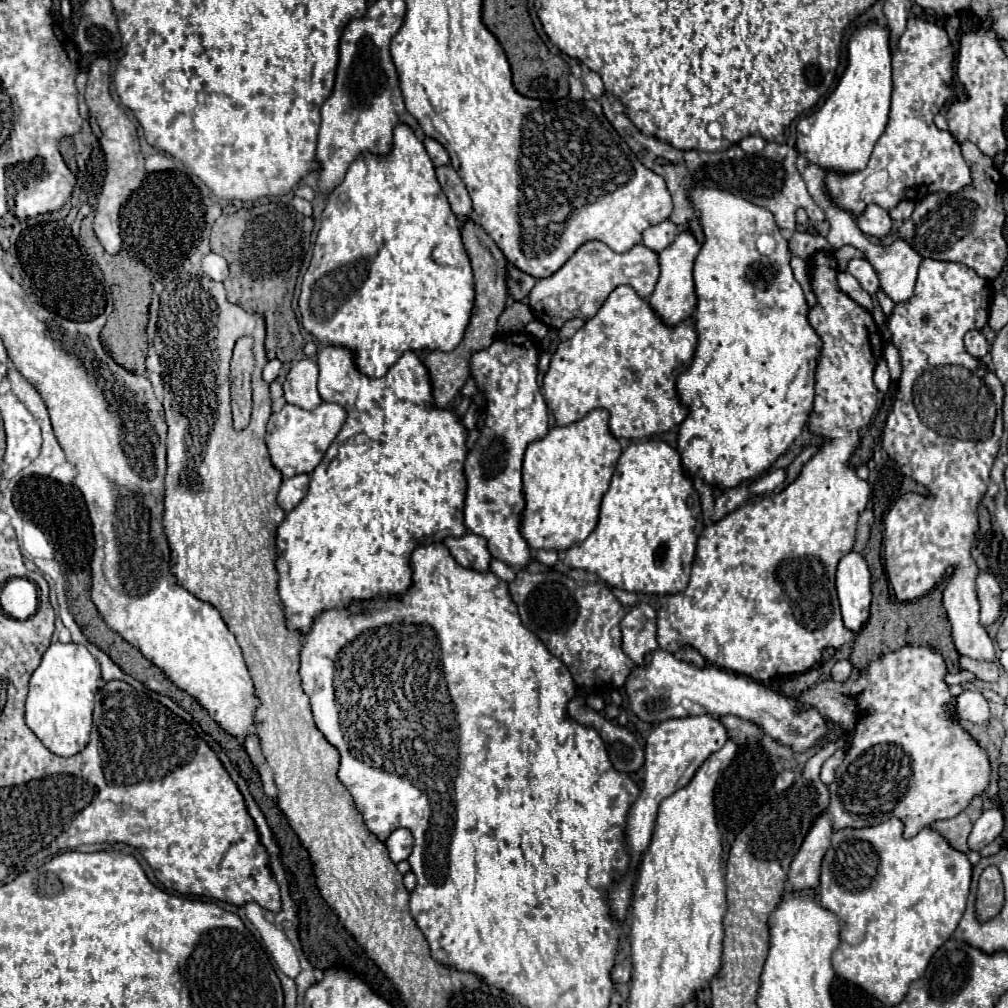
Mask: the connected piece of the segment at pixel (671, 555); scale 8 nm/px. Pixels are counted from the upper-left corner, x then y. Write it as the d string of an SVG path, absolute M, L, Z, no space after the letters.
M660 439L630 443L616 465L600 519L586 541L572 545L564 563L596 573L612 587L638 593L680 593L690 581L696 541L704 529L700 495L676 449Z

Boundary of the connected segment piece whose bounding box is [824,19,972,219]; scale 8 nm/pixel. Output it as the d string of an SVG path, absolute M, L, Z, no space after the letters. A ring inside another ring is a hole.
M908 19L906 31L900 35L898 47L892 55L894 91L890 123L878 139L866 169L854 173L826 171L826 195L854 219L860 217L870 203L894 209L894 205L904 199L918 201L924 195L938 191L960 193L970 185L972 175L960 153L960 143L954 141L948 131L940 131L934 125L934 115L952 93L952 57L954 51L942 27L922 19ZM878 171L884 171L884 191L872 193L866 187L866 179Z

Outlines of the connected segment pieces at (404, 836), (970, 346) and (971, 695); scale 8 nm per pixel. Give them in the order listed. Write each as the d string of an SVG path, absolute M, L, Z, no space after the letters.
M396 829L388 839L386 839L386 847L390 853L390 859L394 863L400 863L404 859L408 859L410 851L412 851L412 835L408 829Z
M968 331L966 333L966 337L964 337L964 347L966 347L966 351L972 355L972 357L976 357L976 359L982 359L986 353L988 353L988 343L986 343L986 339L984 339L984 335L980 333L980 331Z
M964 691L956 697L958 705L958 717L972 721L976 725L988 725L990 723L990 707L988 701L976 693L976 691Z

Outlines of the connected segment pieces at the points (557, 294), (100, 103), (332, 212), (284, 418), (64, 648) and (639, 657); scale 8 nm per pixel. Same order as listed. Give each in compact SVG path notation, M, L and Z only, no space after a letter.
M588 241L560 267L560 271L546 279L538 279L530 293L530 307L538 321L542 321L548 327L560 329L566 321L574 317L582 321L594 317L594 313L598 313L606 297L618 285L630 285L642 299L648 299L658 283L658 277L660 277L658 253L648 249L644 243L634 245L626 253L616 253L600 241Z
M98 57L90 65L88 85L86 85L86 103L90 109L90 127L102 145L102 151L106 157L106 167L108 167L104 187L98 197L98 205L94 209L94 233L98 235L102 247L114 255L122 247L120 207L130 197L130 193L140 187L142 179L146 177L146 171L144 171L144 157L140 153L136 127L128 119L126 111L110 97L110 65L108 65L106 57Z
M398 123L394 127L394 141L392 149L386 155L374 155L374 153L360 153L354 163L348 167L344 181L334 187L334 191L328 197L326 209L322 213L322 225L316 237L314 245L314 257L312 263L304 275L302 281L302 293L298 299L300 311L302 311L302 325L306 331L310 331L314 337L318 337L324 343L330 345L344 345L354 351L356 355L356 365L362 373L368 377L382 377L386 371L400 359L402 353L410 351L420 351L420 349L430 349L430 351L452 351L460 341L466 331L466 325L470 321L472 305L474 305L474 281L472 281L472 269L468 255L462 245L462 235L460 235L460 221L450 209L450 203L446 201L446 195L442 193L442 187L438 185L434 165L426 153L424 143L414 135L412 127L406 123Z
M322 401L316 409L306 411L298 405L286 403L278 413L270 417L268 433L266 433L266 445L272 457L272 465L284 475L294 477L298 473L312 473L316 465L322 461L326 449L336 439L338 431L346 423L346 409L338 403L326 403Z
M52 643L32 673L26 699L26 725L54 755L72 757L88 745L98 679L98 659L78 643Z
M636 603L620 621L622 649L638 665L646 665L646 657L658 649L656 611L648 603Z

